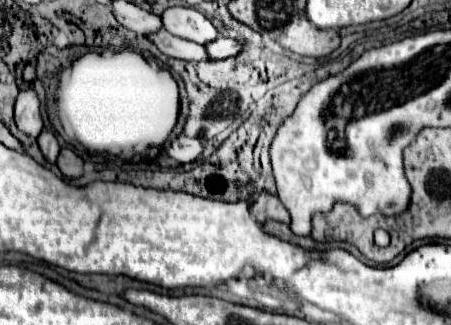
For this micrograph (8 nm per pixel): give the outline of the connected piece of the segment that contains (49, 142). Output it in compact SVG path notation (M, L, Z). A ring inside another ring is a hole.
M42 129L42 133L38 135L38 145L40 145L44 157L48 161L56 163L56 157L60 153L60 145L58 145L58 139L56 139L56 135L54 135L52 129Z

